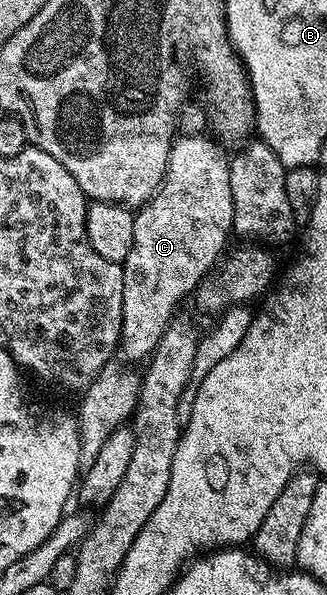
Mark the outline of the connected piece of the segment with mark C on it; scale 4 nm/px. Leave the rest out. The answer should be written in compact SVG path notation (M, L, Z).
M185 134L169 149L165 179L153 197L134 213L135 240L123 263L123 316L121 317L120 357L137 362L148 359L159 344L163 332L174 321L177 305L196 291L206 274L221 261L226 253L225 241L233 234L233 201L231 176L226 151L212 137Z

